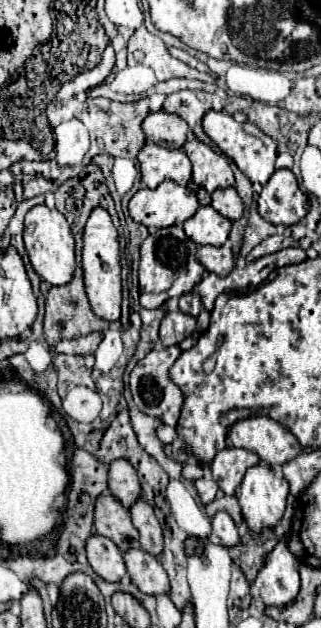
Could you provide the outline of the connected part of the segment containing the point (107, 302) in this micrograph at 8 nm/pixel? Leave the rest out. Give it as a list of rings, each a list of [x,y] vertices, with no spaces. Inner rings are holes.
[[[95,208],[85,224],[83,232],[83,276],[85,290],[91,304],[91,310],[97,318],[105,318],[107,322],[115,322],[121,318],[121,264],[119,264],[119,240],[117,228],[111,222],[111,216],[105,208]]]

